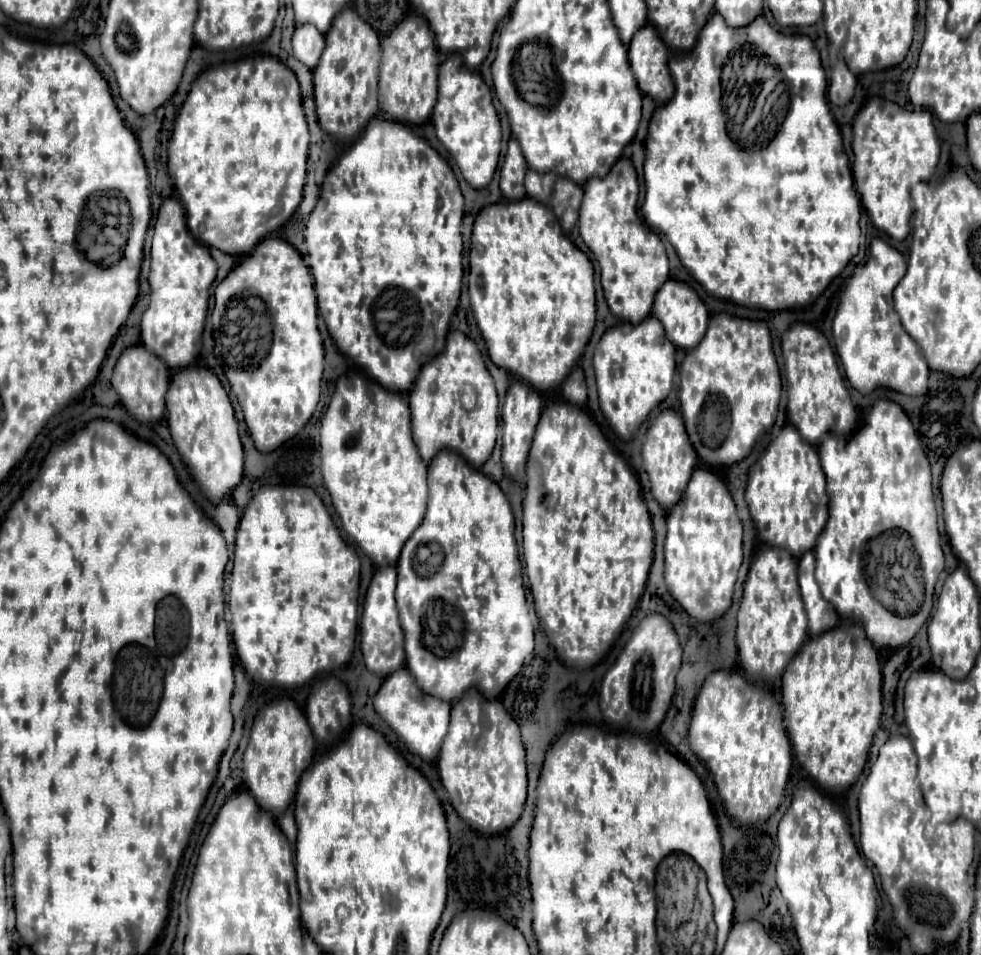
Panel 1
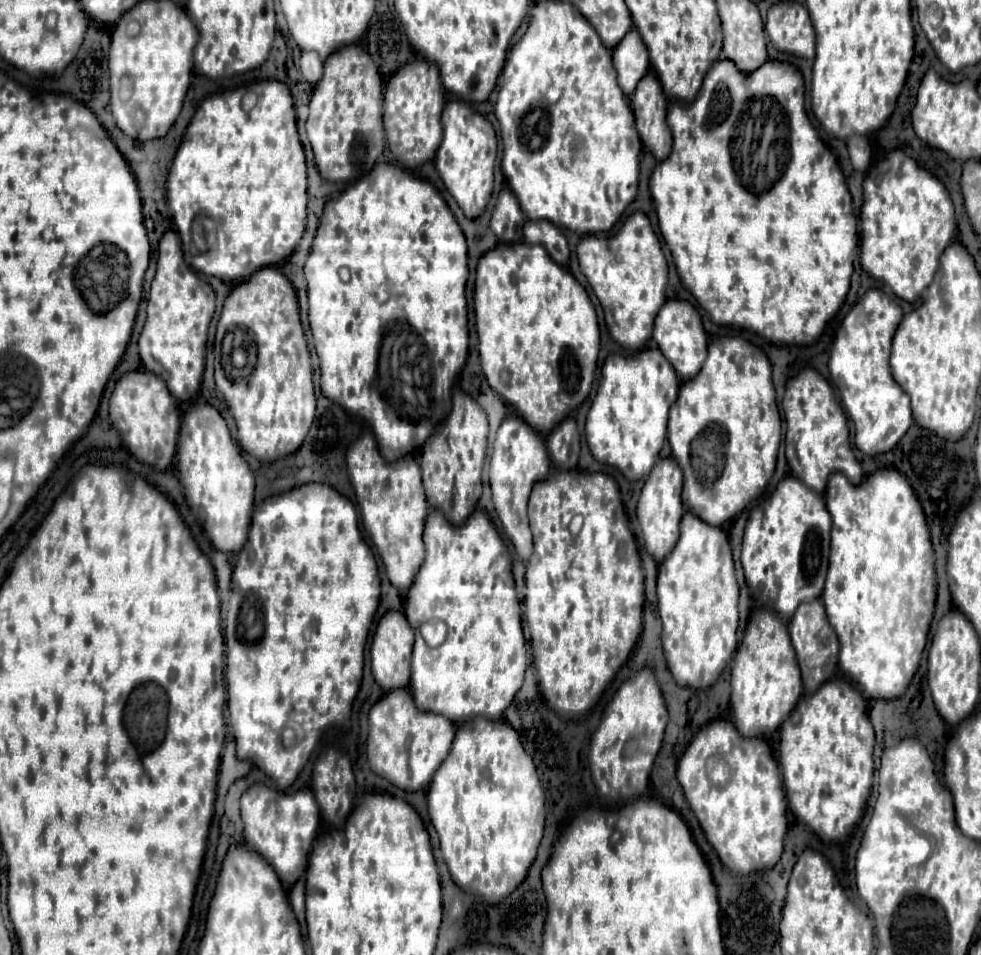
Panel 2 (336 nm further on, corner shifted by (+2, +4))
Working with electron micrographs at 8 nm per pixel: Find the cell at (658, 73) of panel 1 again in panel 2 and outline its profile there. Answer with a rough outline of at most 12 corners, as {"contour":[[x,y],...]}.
{"contour":[[653,71],[631,95],[643,147],[657,161],[671,151],[667,97]]}

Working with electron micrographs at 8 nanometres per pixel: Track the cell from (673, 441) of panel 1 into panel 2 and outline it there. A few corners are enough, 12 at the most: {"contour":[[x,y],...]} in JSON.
{"contour":[[653,465],[637,501],[645,549],[661,563],[683,513],[681,467]]}

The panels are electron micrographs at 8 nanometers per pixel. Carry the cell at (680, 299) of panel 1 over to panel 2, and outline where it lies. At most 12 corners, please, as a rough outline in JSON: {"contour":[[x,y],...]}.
{"contour":[[669,299],[655,317],[653,339],[681,381],[707,357],[697,309]]}

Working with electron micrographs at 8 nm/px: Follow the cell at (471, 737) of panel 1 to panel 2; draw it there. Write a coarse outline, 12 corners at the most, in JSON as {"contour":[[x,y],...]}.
{"contour":[[469,717],[427,793],[453,881],[495,905],[545,827],[531,755]]}

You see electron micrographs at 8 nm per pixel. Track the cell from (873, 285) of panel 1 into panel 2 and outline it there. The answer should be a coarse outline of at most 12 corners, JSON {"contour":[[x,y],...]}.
{"contour":[[869,289],[841,321],[831,381],[867,455],[913,423],[889,373],[901,307]]}

